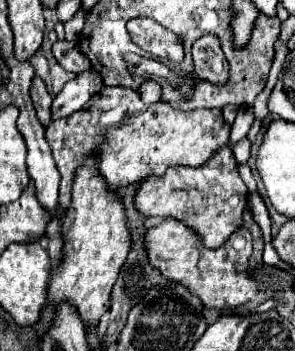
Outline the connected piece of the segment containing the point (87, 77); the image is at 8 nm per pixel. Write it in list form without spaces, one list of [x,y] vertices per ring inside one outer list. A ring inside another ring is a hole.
[[[93,69],[79,73],[53,99],[53,119],[61,119],[61,117],[67,117],[67,115],[79,111],[103,87],[105,87],[103,77],[99,77],[99,73],[93,73]]]

